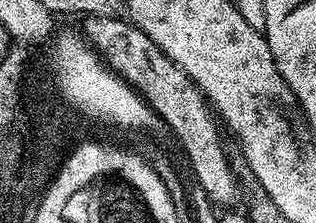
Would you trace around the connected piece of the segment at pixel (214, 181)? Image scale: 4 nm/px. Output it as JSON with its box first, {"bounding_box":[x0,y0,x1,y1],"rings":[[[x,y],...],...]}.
{"bounding_box":[81,17,235,207],"rings":[[[91,17],[81,25],[82,32],[103,64],[122,77],[165,122],[175,136],[190,172],[195,172],[194,180],[204,189],[208,200],[219,207],[229,204],[235,197],[235,173],[227,162],[227,153],[219,138],[216,114],[189,75],[164,55],[149,35],[141,32],[130,20],[120,17]]]}

